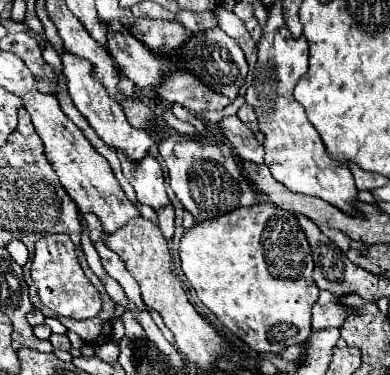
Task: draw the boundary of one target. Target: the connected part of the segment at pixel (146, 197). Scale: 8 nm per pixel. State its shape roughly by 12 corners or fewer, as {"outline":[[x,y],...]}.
{"outline":[[154,156],[118,158],[142,204],[158,210],[170,202],[164,172]]}

